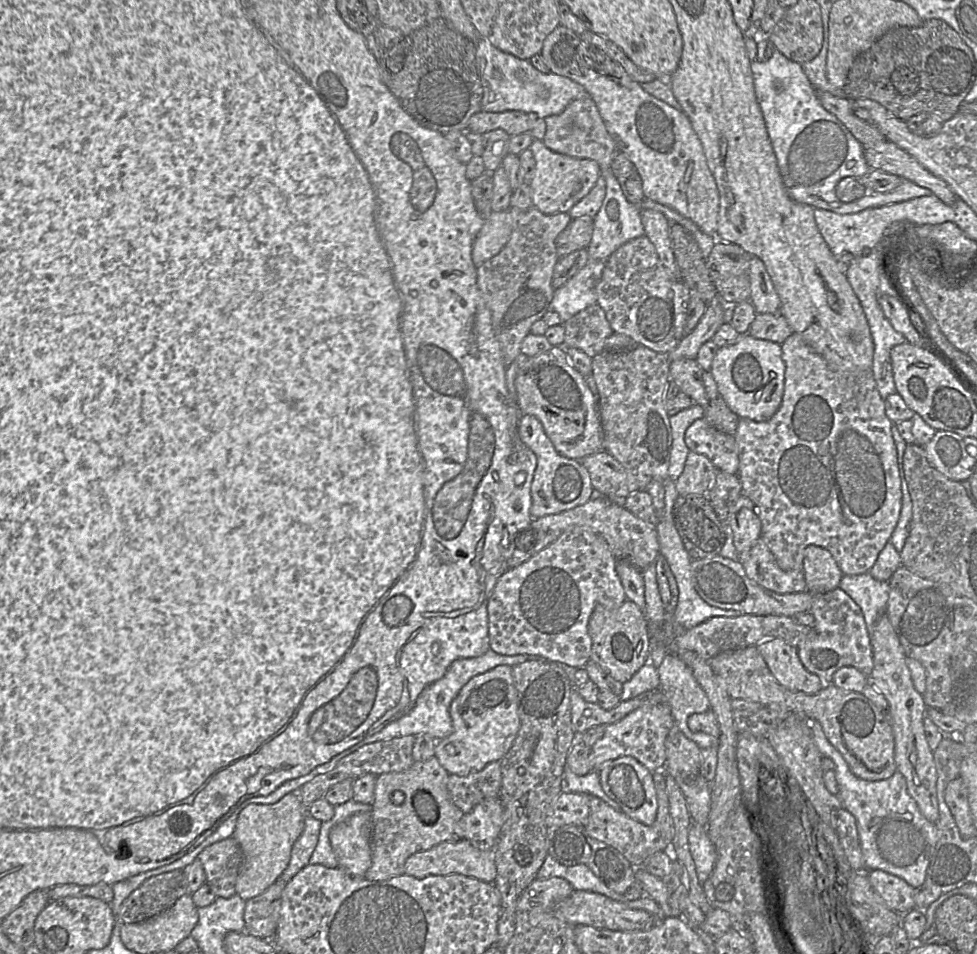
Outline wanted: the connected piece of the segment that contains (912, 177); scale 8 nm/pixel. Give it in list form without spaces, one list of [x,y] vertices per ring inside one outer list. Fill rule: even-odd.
[[[889,140],[865,148],[864,158],[871,170],[882,170],[927,188],[945,204],[953,204],[957,199],[944,180],[933,175],[913,156]]]

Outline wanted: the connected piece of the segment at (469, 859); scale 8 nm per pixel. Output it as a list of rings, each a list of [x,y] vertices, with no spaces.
[[[465,839],[445,841],[431,849],[411,855],[405,862],[404,874],[419,879],[431,875],[462,874],[493,883],[497,875],[495,852],[493,849],[481,849]]]

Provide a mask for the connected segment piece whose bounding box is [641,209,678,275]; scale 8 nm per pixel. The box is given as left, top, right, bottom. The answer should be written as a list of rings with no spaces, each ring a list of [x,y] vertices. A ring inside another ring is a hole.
[[[641,209],[641,221],[644,235],[654,245],[660,262],[673,275],[678,275],[669,235],[670,222],[662,213],[652,209]]]

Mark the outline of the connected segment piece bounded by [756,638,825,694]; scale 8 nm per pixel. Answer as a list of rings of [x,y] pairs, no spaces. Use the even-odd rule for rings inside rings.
[[[772,638],[756,645],[775,679],[791,691],[816,694],[825,682],[802,664],[795,646],[781,638]]]

